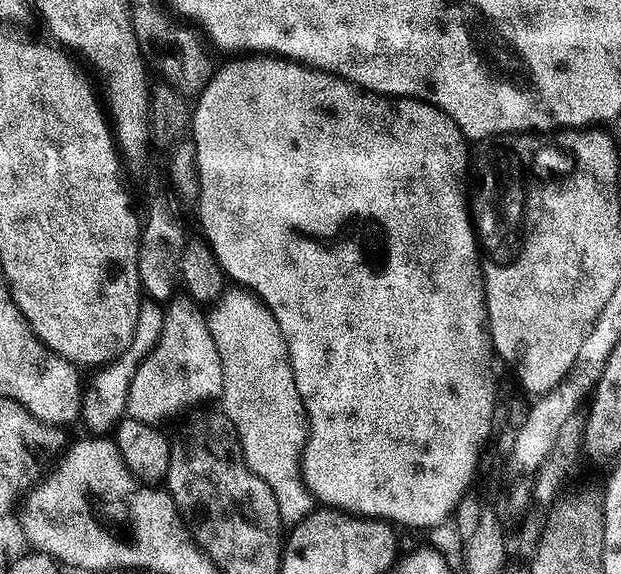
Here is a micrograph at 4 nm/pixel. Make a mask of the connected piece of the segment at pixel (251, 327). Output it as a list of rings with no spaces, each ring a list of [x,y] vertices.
[[[246,290],[235,291],[239,292],[224,291],[221,303],[209,314],[212,338],[220,354],[221,368],[224,370],[221,408],[236,428],[245,462],[251,467],[253,474],[261,478],[273,492],[282,523],[294,526],[300,524],[313,511],[313,497],[303,480],[303,451],[309,437],[307,411],[301,402],[301,394],[297,394],[291,355],[281,334],[281,326],[277,326],[277,318],[273,318],[271,311],[258,296]]]

